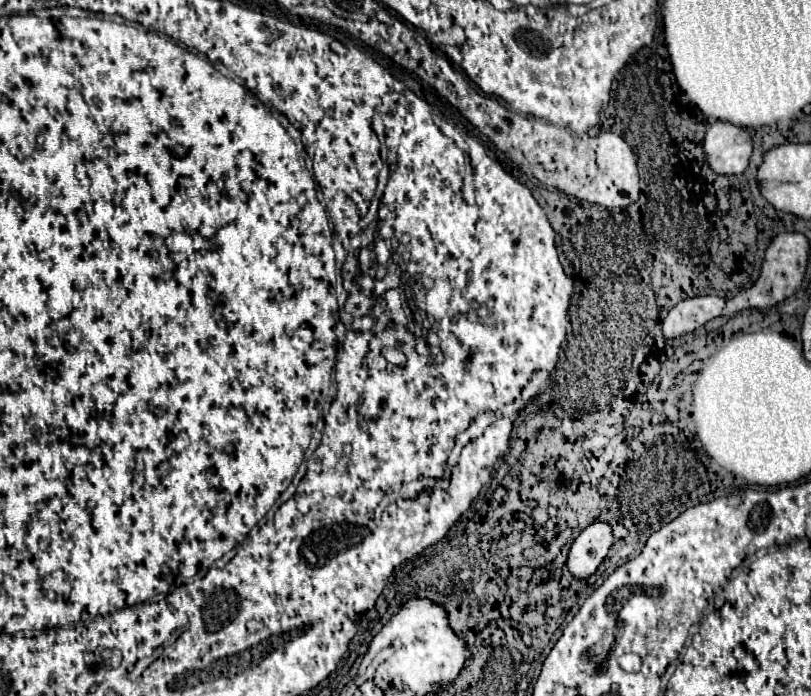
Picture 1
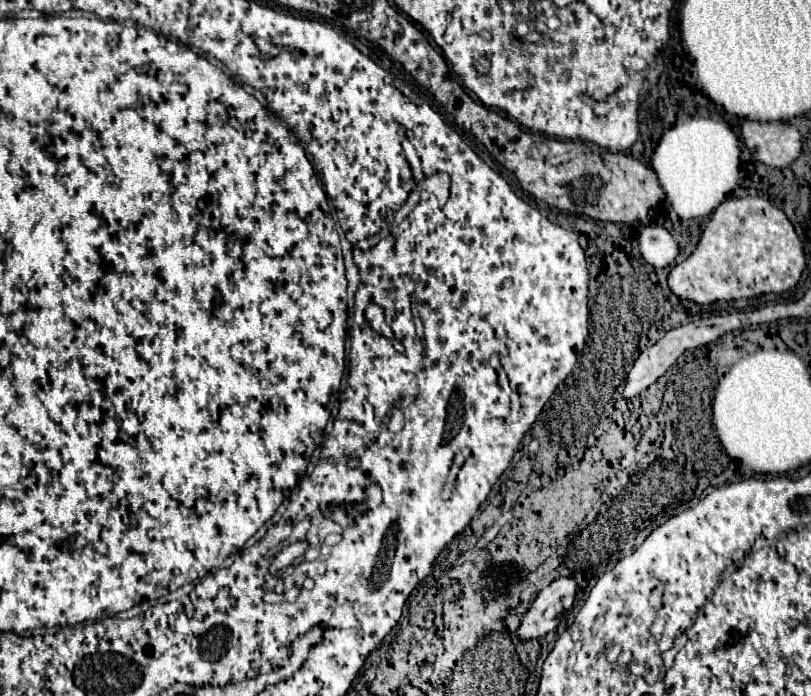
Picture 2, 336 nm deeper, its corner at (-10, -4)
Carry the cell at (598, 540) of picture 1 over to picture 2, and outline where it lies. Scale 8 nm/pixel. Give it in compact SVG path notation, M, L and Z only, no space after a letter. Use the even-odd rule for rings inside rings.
M560 577L552 581L536 601L530 605L518 629L520 639L534 639L554 631L562 615L572 607L578 591L578 581L574 577Z

